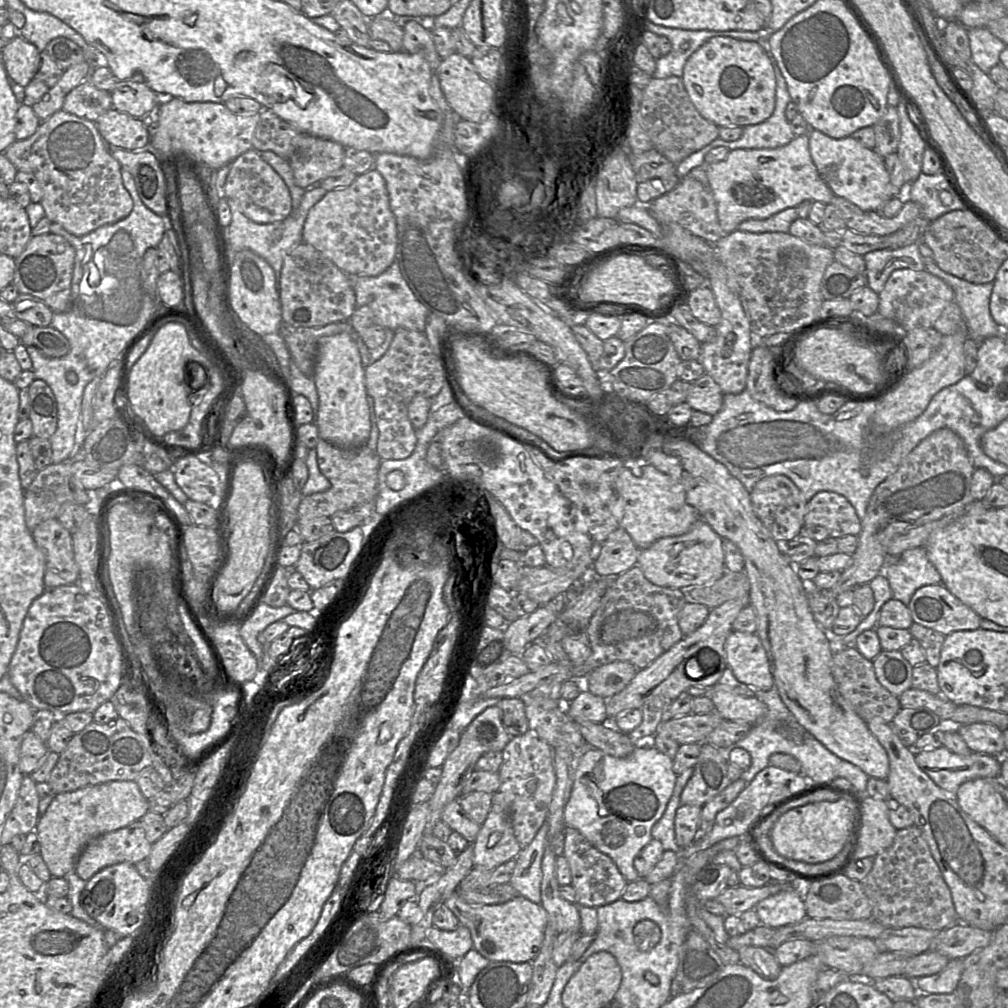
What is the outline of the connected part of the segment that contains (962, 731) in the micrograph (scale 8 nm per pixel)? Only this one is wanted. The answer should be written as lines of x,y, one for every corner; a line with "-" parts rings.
974,723
954,726
972,753
994,757
1006,755
1002,730
993,724

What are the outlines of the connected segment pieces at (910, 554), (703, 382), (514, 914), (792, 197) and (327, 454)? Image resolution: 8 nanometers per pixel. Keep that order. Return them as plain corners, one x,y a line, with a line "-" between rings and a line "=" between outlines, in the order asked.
925,547
907,549
898,557
897,560
895,560
895,562
888,562
887,556
887,563
885,563
882,567
882,574
884,574
889,581
889,585
893,593
893,598
901,601
905,605
909,604
913,594
919,588
927,585
938,585
942,583
941,575
929,560
=
708,374
691,382
686,403
692,410
700,411
714,416
722,407
724,393
719,385
=
453,893
445,902
461,925
470,931
473,948
491,962
532,962
540,953
548,924
548,914
541,904
518,895
502,904
471,905
=
807,133
777,148
730,150
724,160
706,165
706,175
726,234
744,220
768,218
805,200
830,204
834,197
812,161
=
320,438
315,449
318,468
329,480
331,487
326,491
314,493
302,498
298,507
299,521
310,521
311,519
318,517
332,517
338,511
353,510
367,501
375,501
376,508
376,496
378,494
378,470
381,462
377,452
371,451
366,444
359,448
343,448

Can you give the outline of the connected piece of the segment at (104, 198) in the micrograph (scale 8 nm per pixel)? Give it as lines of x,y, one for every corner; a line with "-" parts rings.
59,110
42,121
36,132
27,139
16,140
4,152
20,171
31,172
38,179
42,190
42,204
46,216
60,224
71,234
86,235
95,229
127,217
133,209
133,200
123,185
121,164
110,154
95,121

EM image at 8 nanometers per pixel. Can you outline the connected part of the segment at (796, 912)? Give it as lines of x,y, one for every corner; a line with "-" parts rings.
785,888
760,901
754,908
760,924
772,929
794,925
807,917
800,888

